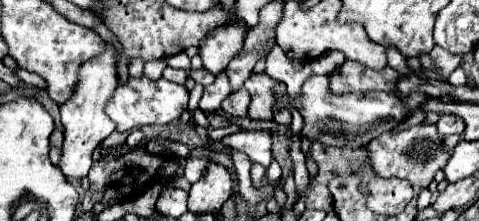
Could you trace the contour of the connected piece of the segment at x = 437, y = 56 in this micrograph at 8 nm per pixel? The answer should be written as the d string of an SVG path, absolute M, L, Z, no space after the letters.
M435 45L429 55L433 57L435 67L439 69L439 71L437 71L437 77L445 77L445 79L449 77L449 73L451 73L453 69L459 67L459 63L461 63L461 59L463 59L463 57L459 57L459 55L447 53L445 49L439 49L439 45Z

